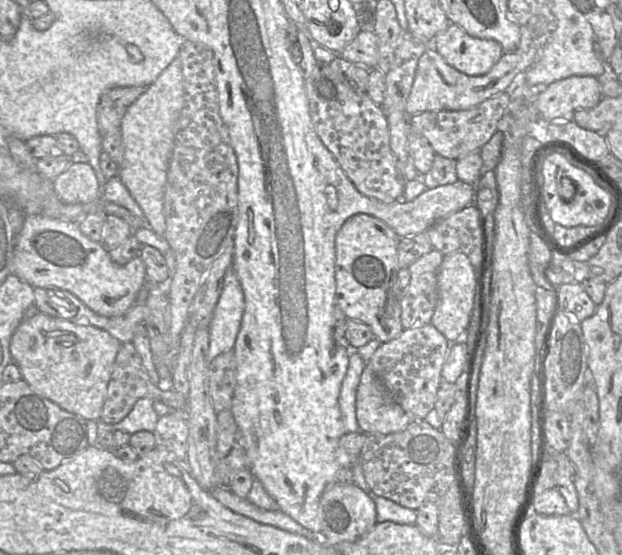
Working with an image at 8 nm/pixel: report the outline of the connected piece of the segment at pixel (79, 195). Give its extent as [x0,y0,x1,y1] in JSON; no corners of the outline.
[52,162,101,204]

